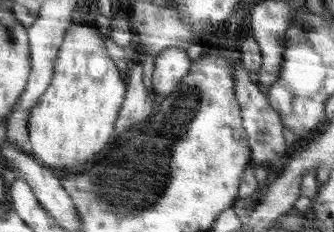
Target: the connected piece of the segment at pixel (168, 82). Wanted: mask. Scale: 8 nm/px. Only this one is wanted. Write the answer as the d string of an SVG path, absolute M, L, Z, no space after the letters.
M178 46L163 49L155 57L152 87L158 101L180 86L181 79L190 71L190 60L186 49Z

